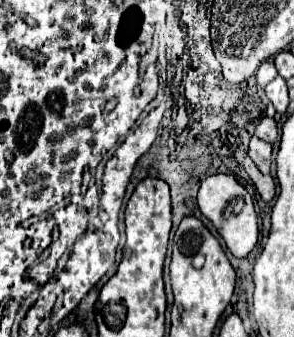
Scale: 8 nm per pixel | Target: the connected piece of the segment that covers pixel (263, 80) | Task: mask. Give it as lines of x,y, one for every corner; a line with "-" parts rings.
268,59
266,63
260,65
260,69
258,69
258,73
256,73
258,85
260,85
260,87
266,87
266,85
276,77
276,75
278,75
278,71
276,71
276,67
274,67
274,61

